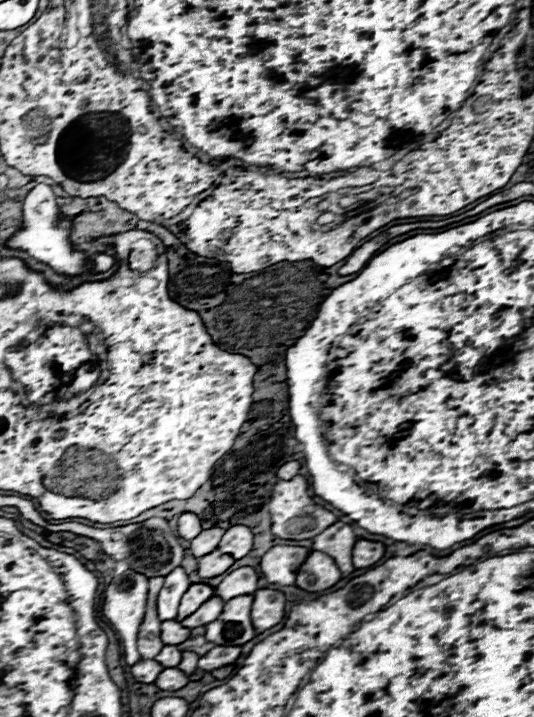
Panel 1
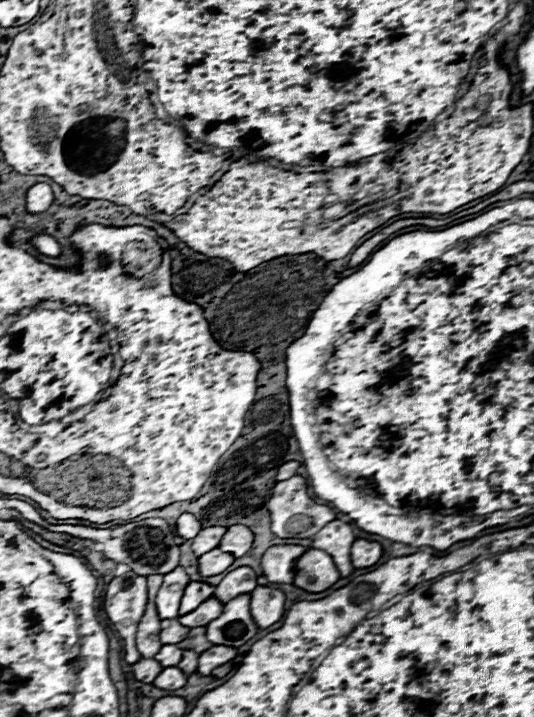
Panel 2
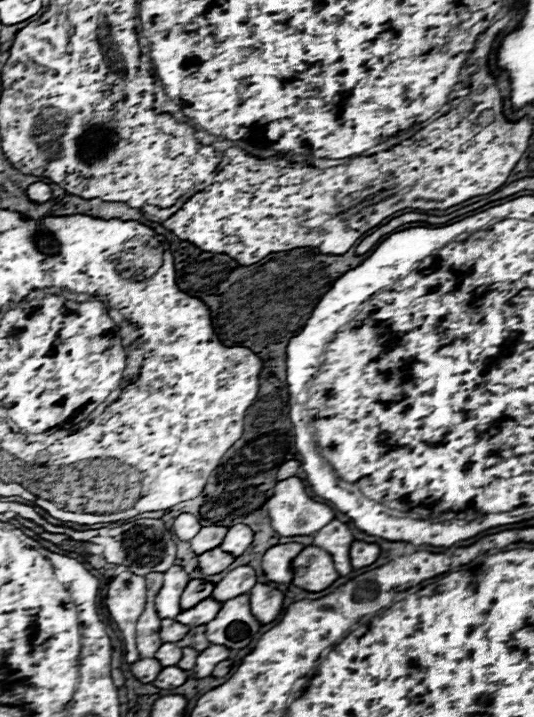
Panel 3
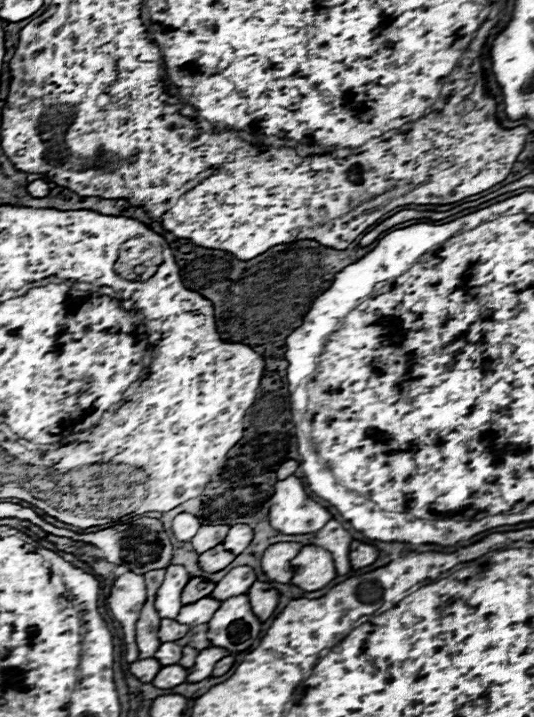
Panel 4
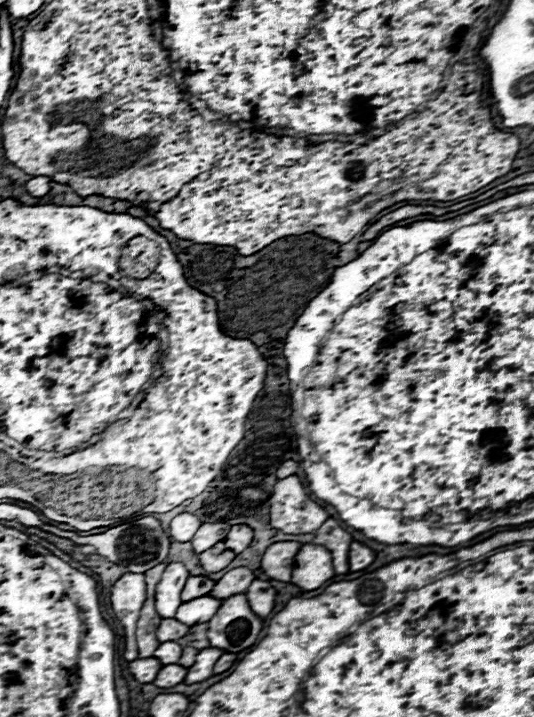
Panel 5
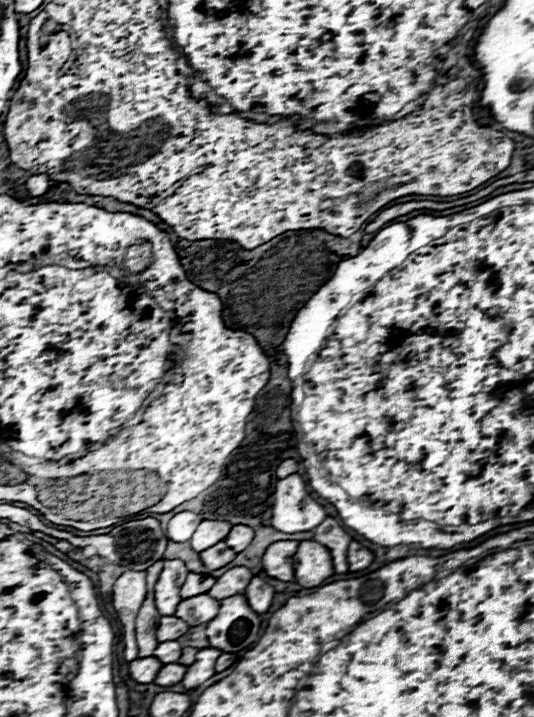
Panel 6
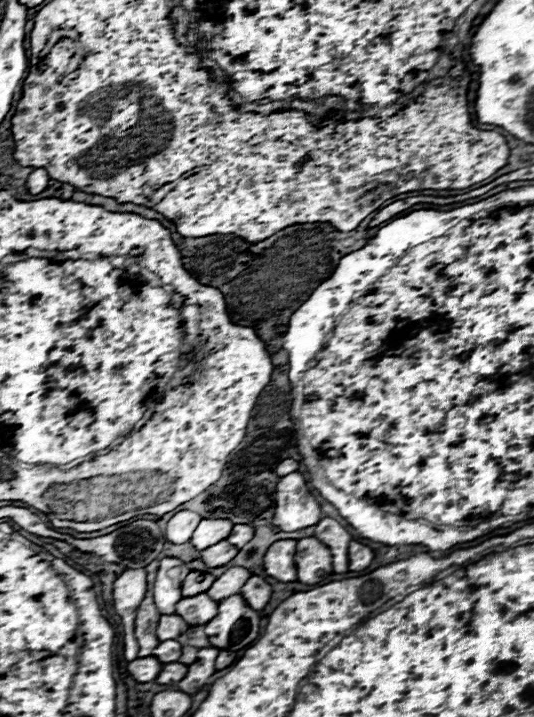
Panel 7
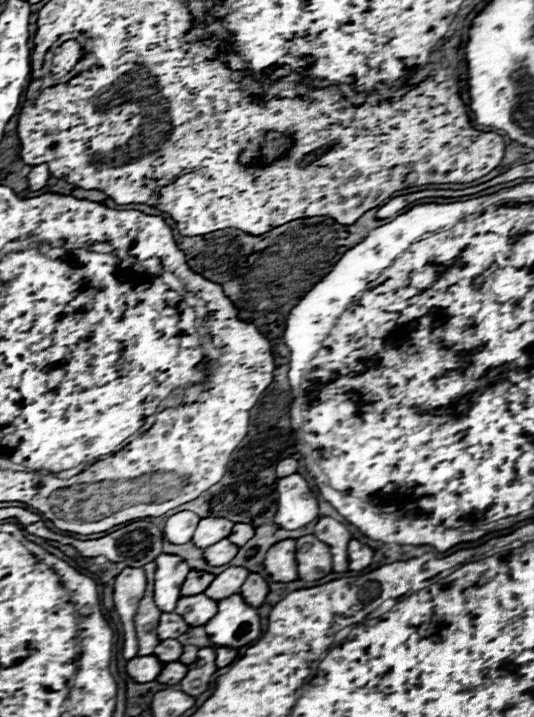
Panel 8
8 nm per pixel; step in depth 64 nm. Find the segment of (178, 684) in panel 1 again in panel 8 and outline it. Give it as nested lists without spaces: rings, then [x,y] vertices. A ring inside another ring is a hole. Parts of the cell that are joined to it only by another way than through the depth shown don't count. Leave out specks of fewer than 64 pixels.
[[[170,662],[170,664],[164,664],[162,672],[158,674],[158,682],[160,684],[178,684],[188,672],[188,666],[182,664],[182,662]]]

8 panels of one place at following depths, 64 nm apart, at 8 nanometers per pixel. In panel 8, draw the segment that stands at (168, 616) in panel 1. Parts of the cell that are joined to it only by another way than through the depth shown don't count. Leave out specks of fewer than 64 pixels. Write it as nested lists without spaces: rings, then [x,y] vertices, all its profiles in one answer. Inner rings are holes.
[[[160,554],[156,558],[156,576],[154,576],[154,602],[160,612],[174,612],[176,602],[180,600],[180,586],[190,572],[188,564],[180,556]]]

